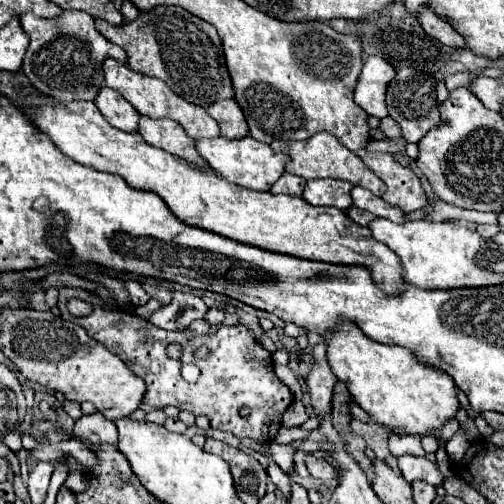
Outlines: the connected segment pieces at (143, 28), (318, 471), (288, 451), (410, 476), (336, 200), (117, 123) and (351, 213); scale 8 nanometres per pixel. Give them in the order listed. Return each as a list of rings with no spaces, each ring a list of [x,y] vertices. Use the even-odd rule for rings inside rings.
[[[160,5],[118,27],[104,19],[96,19],[96,29],[128,53],[130,69],[162,79],[174,93],[194,105],[208,107],[214,101],[234,97],[218,31],[182,7]]]
[[[306,455],[306,467],[308,467],[312,477],[322,479],[322,481],[328,481],[328,479],[332,479],[336,475],[334,467],[326,459],[318,459],[314,455]]]
[[[302,440],[293,441],[287,445],[278,445],[278,443],[270,443],[268,451],[272,455],[272,459],[278,463],[278,467],[292,479],[296,475],[294,471],[294,453],[300,448]]]
[[[402,455],[398,457],[398,467],[404,479],[412,481],[426,481],[434,487],[438,487],[444,481],[444,475],[440,473],[438,465],[434,461],[428,461],[426,457],[414,457],[414,455]]]
[[[312,179],[306,183],[302,197],[310,205],[332,205],[344,211],[352,205],[350,187],[352,183],[340,179]]]
[[[102,87],[98,91],[94,103],[100,109],[100,113],[106,117],[106,121],[110,125],[114,125],[116,129],[122,129],[128,133],[136,131],[140,113],[122,95],[118,95],[118,91],[114,91],[110,87]]]
[[[350,207],[350,209],[346,211],[346,215],[348,215],[354,223],[358,223],[358,225],[362,225],[362,227],[366,227],[366,225],[372,221],[372,213],[362,211],[362,209],[358,209],[358,207]]]

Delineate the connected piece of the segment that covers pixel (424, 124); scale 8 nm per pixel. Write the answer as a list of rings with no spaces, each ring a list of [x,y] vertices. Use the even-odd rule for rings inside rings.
[[[400,69],[396,77],[390,81],[386,91],[386,105],[388,115],[398,123],[402,129],[402,137],[408,143],[418,143],[432,127],[440,125],[440,105],[448,99],[448,89],[444,81],[434,79],[434,75],[424,75],[412,69]]]

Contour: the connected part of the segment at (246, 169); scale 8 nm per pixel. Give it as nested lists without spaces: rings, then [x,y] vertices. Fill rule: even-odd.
[[[222,135],[214,139],[200,139],[196,141],[196,149],[218,175],[236,185],[244,185],[246,189],[256,189],[256,191],[268,191],[272,183],[276,183],[276,179],[284,173],[284,167],[288,163],[288,155],[272,153],[270,145],[256,141],[250,135],[240,139],[226,139]]]

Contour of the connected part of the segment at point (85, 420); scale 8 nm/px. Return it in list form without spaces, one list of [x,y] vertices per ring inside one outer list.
[[[94,411],[92,415],[82,415],[76,425],[74,433],[78,433],[82,439],[88,439],[90,443],[114,443],[118,439],[118,429],[114,421],[108,421],[100,411]]]

